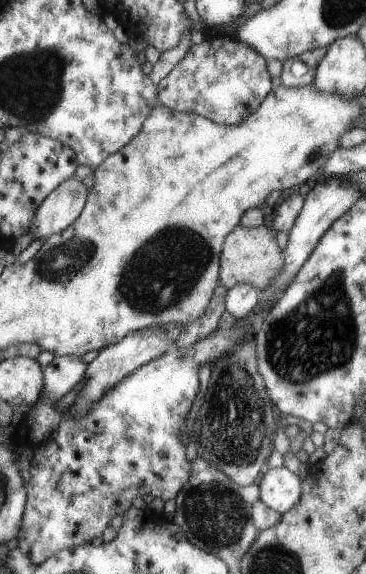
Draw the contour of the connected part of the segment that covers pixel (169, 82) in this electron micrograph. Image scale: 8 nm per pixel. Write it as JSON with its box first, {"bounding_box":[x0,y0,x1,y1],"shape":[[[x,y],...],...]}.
{"bounding_box":[159,34,272,125],"shape":[[[210,34],[202,42],[195,44],[188,50],[188,54],[174,68],[174,71],[159,83],[160,105],[170,108],[175,113],[192,113],[212,120],[217,124],[236,125],[244,123],[272,93],[272,74],[267,68],[268,60],[242,44],[236,37],[225,34]]]}

